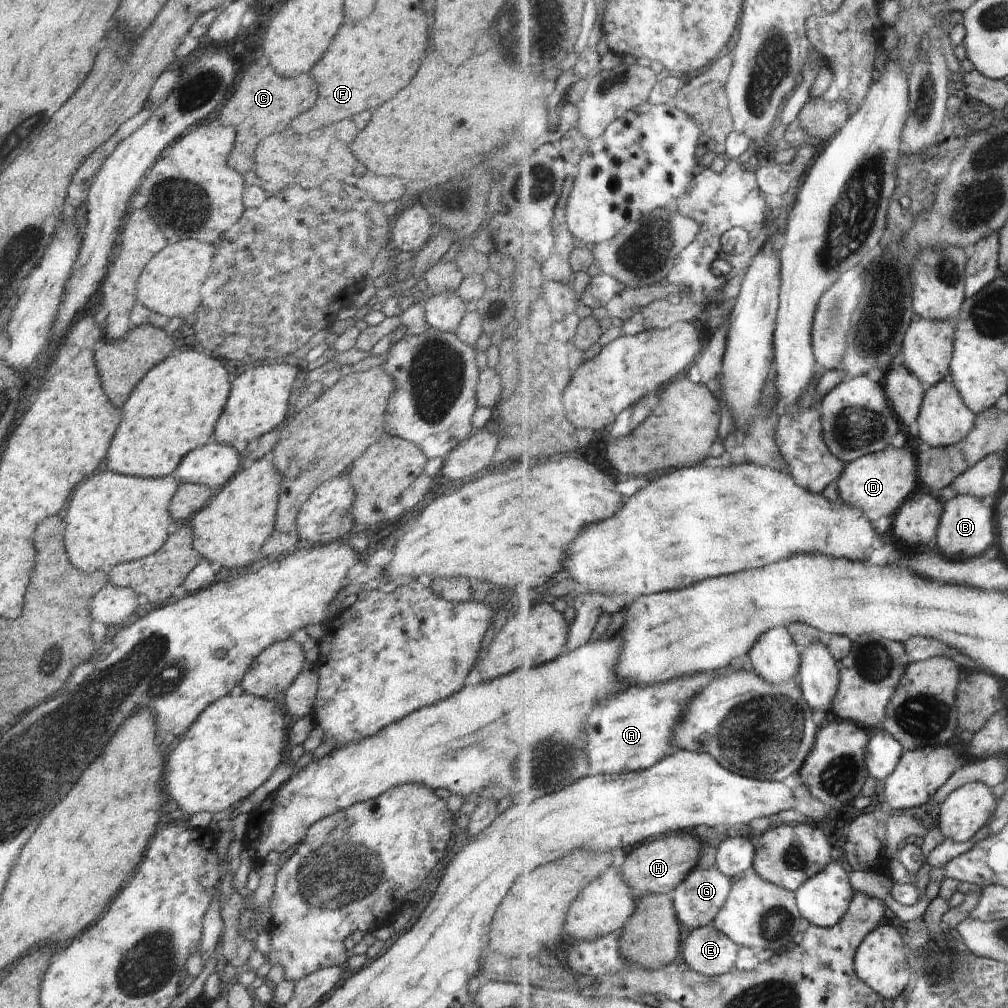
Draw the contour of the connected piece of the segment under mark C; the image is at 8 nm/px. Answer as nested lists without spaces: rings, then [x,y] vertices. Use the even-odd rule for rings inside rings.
[[[255,62],[248,67],[234,90],[238,92],[234,92],[232,98],[217,111],[217,116],[221,125],[231,126],[235,130],[235,141],[232,152],[228,155],[228,166],[238,174],[245,175],[250,170],[255,170],[256,162],[252,160],[252,154],[258,142],[264,136],[282,132],[292,118],[296,118],[300,112],[310,110],[318,96],[318,86],[310,74],[286,78],[276,74],[270,64],[259,66]]]

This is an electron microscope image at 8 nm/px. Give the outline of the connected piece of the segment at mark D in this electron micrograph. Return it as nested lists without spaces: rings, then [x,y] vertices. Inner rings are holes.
[[[888,448],[884,452],[860,458],[854,464],[848,463],[848,468],[844,470],[844,474],[838,482],[840,494],[846,500],[846,504],[854,506],[858,510],[864,510],[872,522],[876,522],[884,516],[886,518],[896,516],[902,505],[916,490],[916,484],[918,484],[916,456],[906,448],[902,448],[902,450]]]

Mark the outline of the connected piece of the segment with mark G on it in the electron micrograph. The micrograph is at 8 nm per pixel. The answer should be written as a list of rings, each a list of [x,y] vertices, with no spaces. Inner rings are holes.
[[[694,870],[682,886],[670,894],[682,923],[696,929],[715,922],[734,890],[734,883],[721,870]]]

